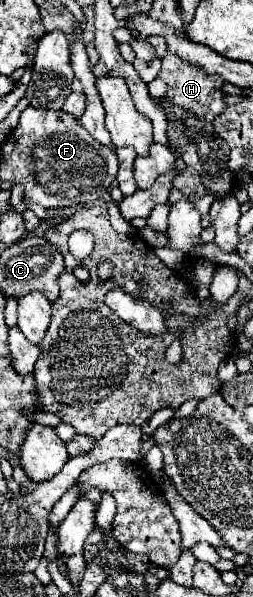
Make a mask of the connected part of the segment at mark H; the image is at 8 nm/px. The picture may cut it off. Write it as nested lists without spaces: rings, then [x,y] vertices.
[[[166,52],[166,56],[162,58],[162,70],[160,70],[160,78],[168,84],[168,92],[166,92],[166,100],[184,110],[184,112],[192,112],[196,118],[200,120],[208,120],[214,122],[216,116],[220,116],[220,112],[224,112],[226,108],[226,100],[224,100],[224,92],[222,86],[226,84],[222,80],[222,76],[212,76],[208,72],[204,72],[204,68],[196,68],[194,64],[184,62],[180,56]]]

